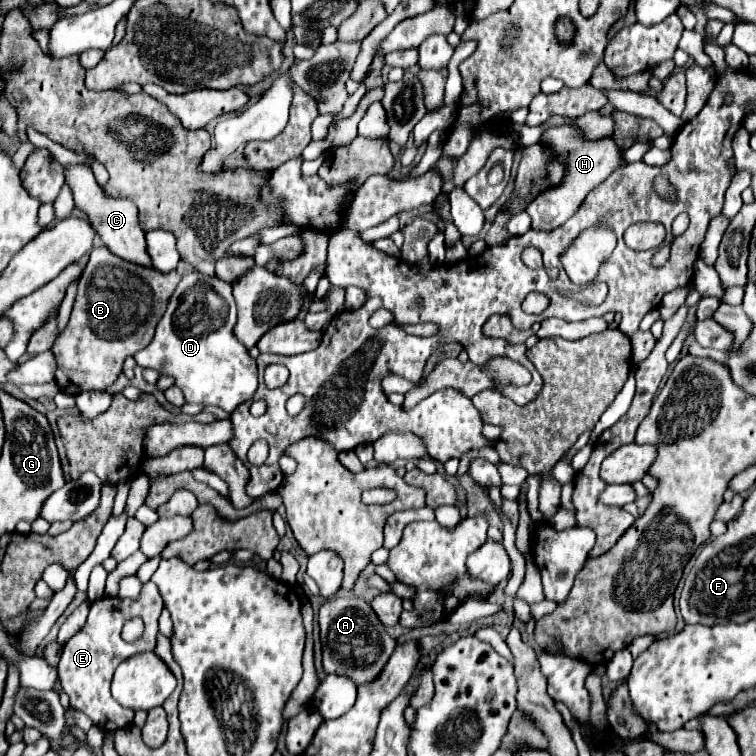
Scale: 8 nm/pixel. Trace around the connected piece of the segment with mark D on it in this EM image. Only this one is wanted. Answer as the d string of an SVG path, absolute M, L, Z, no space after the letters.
M190 272L182 276L180 284L176 286L174 294L168 300L168 308L156 326L154 340L134 354L134 360L142 368L156 368L162 374L172 374L176 378L176 386L184 392L188 404L210 404L218 406L226 412L232 412L238 404L252 400L256 386L258 386L258 372L256 360L250 358L248 350L234 338L232 328L236 324L236 302L232 298L232 286L216 276Z

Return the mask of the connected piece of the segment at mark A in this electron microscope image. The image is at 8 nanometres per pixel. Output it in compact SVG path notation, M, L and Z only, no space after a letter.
M330 598L322 604L320 614L320 638L324 654L324 670L334 674L350 676L358 686L370 682L380 674L394 650L394 638L388 636L384 624L378 620L376 612L362 598Z

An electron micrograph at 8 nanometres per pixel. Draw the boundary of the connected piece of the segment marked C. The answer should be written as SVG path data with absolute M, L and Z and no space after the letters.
M68 164L68 166L64 166L64 178L66 178L66 184L72 190L76 208L80 208L88 216L90 224L94 226L94 230L102 238L104 246L108 246L112 254L116 254L116 256L120 256L124 260L144 264L144 266L152 266L150 258L148 258L148 252L146 252L144 230L138 226L138 210L136 210L136 206L132 202L128 202L126 198L108 196L100 188L100 184L96 182L96 178L94 178L88 164Z

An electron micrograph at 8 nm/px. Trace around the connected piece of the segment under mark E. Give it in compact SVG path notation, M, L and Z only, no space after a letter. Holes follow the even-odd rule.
M152 582L144 584L144 594L138 600L128 598L100 598L92 602L88 620L84 628L74 634L64 646L62 656L58 664L58 674L62 680L64 692L70 696L70 702L92 718L92 722L102 728L106 734L112 734L124 726L130 726L134 722L134 710L128 710L120 706L112 694L110 694L110 682L112 674L118 668L118 664L138 652L152 652L156 646L156 632L158 632L158 618L162 608L158 608L158 588ZM142 616L146 622L144 634L136 642L122 640L122 626L124 622Z

